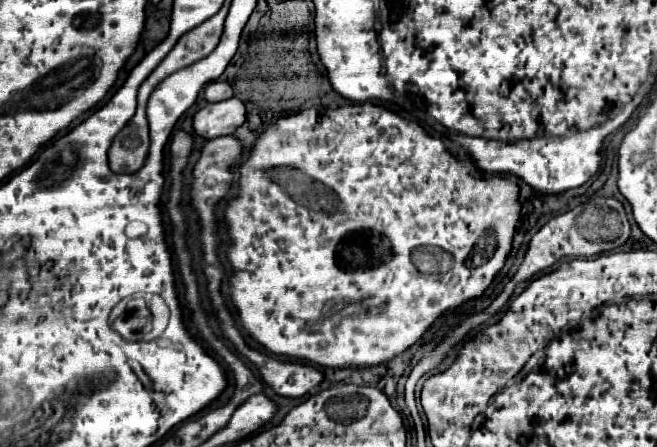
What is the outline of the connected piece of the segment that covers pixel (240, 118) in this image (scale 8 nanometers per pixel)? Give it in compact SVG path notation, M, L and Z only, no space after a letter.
M232 97L222 103L208 103L194 115L194 133L204 139L232 135L236 127L246 121L246 107L240 99Z

